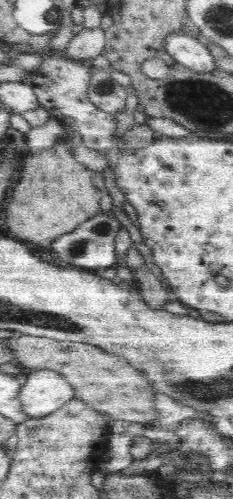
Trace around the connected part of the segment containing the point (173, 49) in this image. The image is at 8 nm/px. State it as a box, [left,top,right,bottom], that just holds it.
[164,33,217,72]

